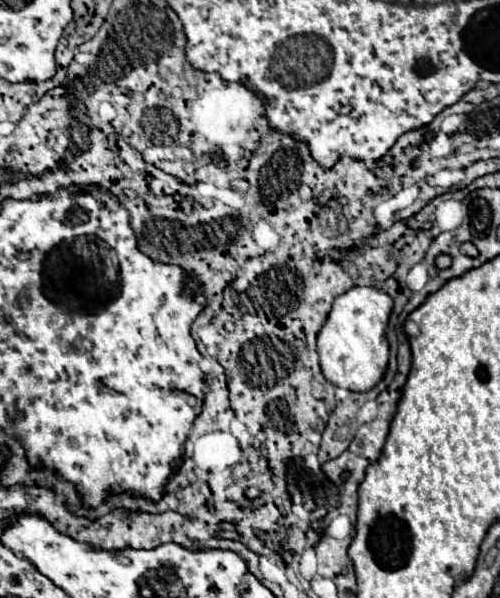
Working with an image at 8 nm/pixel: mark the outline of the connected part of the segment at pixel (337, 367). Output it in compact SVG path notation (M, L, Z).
M354 286L340 294L318 332L320 368L328 382L352 392L368 392L378 384L388 366L386 326L392 310L392 298L374 286Z

